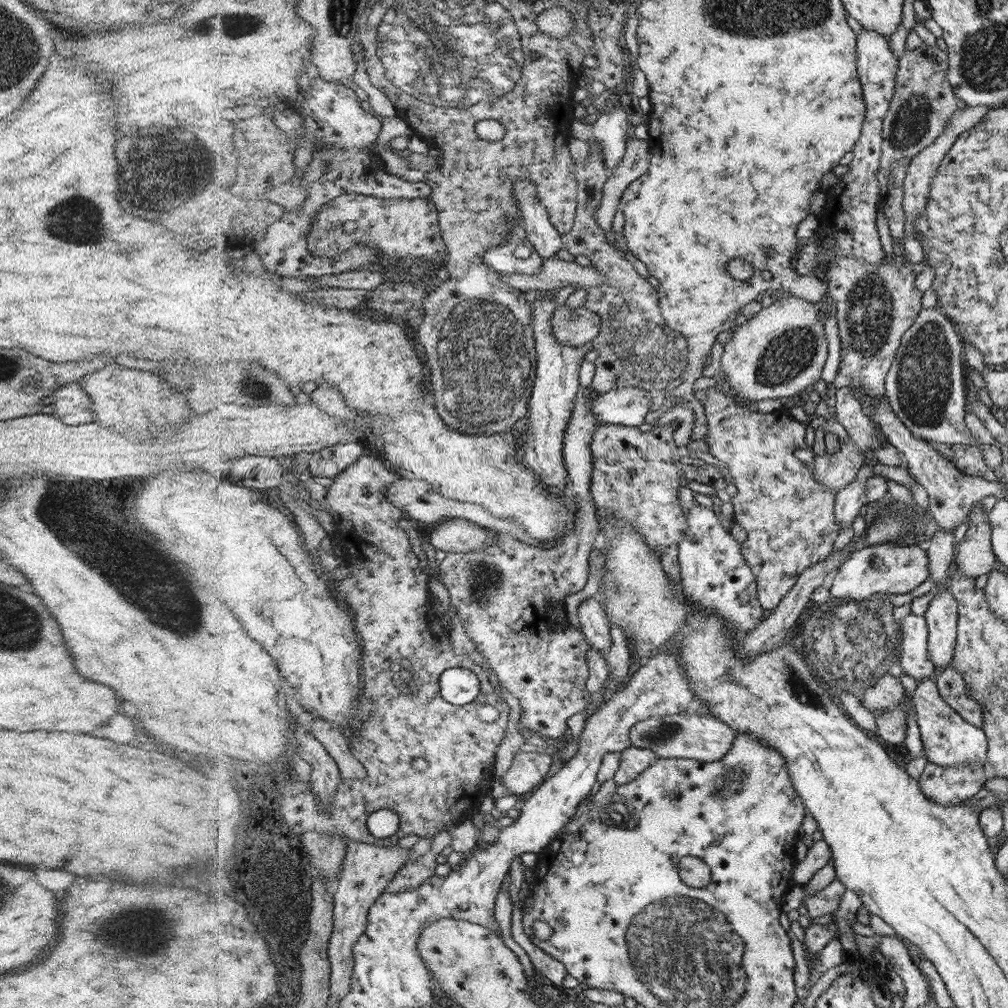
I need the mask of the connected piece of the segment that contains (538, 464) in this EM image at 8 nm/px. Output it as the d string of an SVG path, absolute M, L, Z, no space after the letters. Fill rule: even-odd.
M539 299L534 305L534 338L537 340L537 383L530 397L528 432L523 441L522 460L542 478L554 493L564 493L569 474L563 462L563 440L568 421L572 418L575 397L581 393L579 370L586 353L594 349L592 341L571 347L557 342L552 334L550 319L555 309L554 299Z

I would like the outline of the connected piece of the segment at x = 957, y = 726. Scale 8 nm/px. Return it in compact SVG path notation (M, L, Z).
M923 678L918 682L912 701L923 748L925 748L925 757L929 763L960 766L977 764L977 762L984 764L988 760L989 739L983 729L968 723L942 700L934 679Z

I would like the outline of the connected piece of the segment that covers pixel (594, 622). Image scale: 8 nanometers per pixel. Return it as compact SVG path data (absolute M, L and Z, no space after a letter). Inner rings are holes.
M596 598L586 599L580 604L578 622L581 624L582 632L585 632L588 643L606 656L613 643L610 637L609 618Z

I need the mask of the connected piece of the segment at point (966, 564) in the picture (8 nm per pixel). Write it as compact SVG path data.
M974 504L966 518L968 530L958 543L956 571L977 578L993 571L997 562L991 545L991 528L982 504Z

